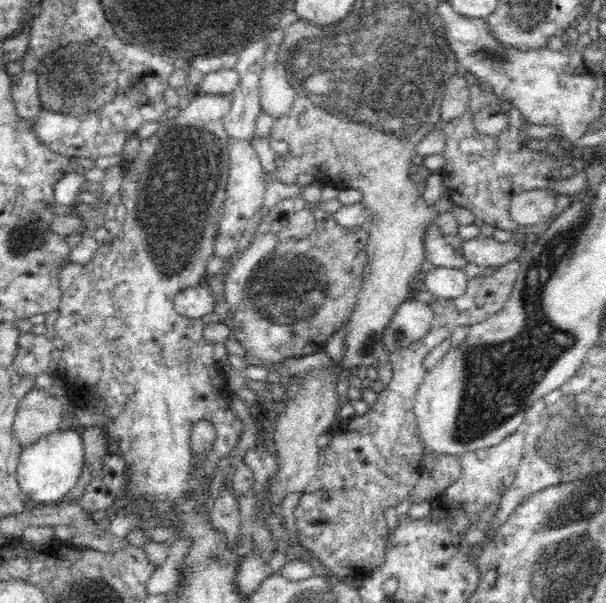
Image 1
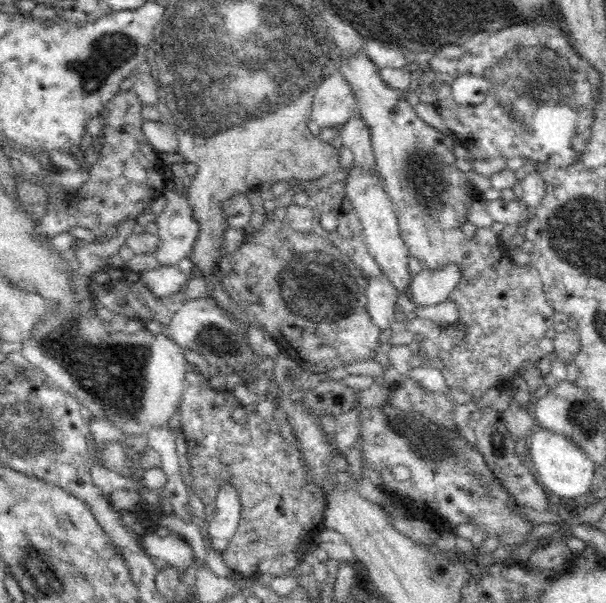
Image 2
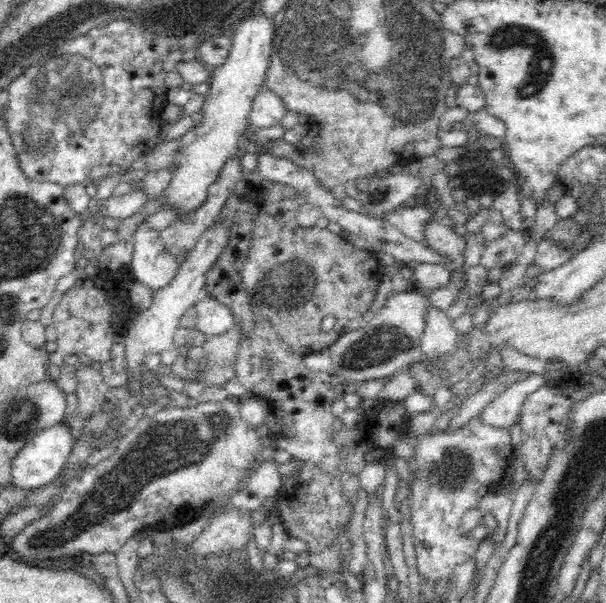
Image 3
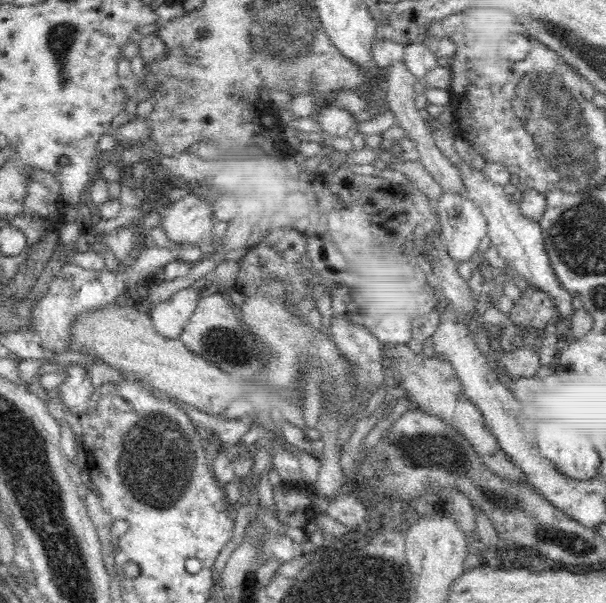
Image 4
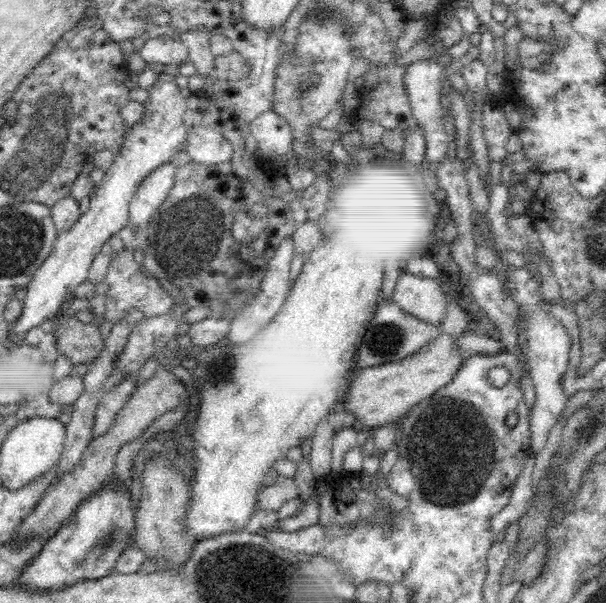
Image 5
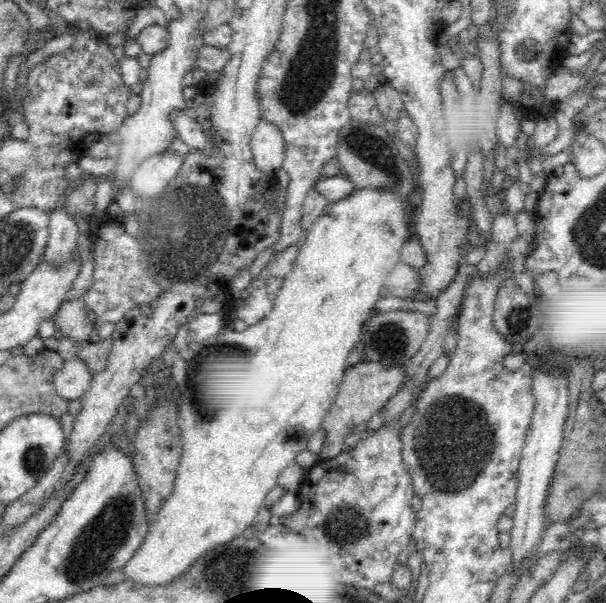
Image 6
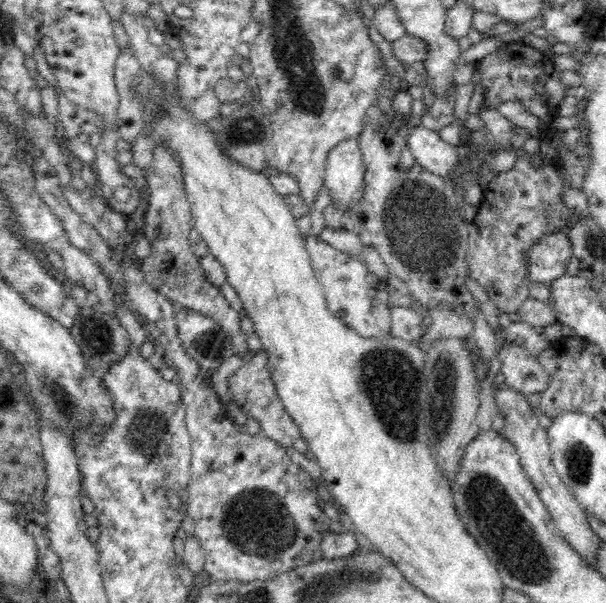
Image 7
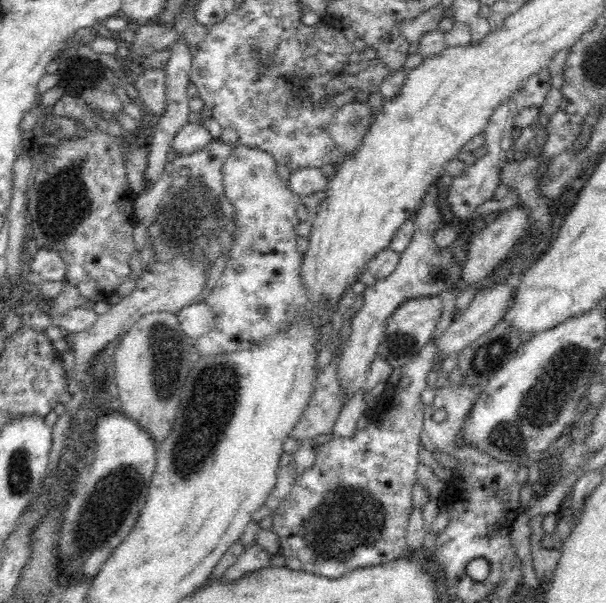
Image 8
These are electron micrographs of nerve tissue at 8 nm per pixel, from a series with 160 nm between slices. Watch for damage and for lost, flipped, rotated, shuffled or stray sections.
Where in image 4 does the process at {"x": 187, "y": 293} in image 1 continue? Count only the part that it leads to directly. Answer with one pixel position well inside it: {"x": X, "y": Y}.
{"x": 461, "y": 224}

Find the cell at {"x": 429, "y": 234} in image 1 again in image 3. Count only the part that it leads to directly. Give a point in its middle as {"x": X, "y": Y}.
{"x": 410, "y": 220}

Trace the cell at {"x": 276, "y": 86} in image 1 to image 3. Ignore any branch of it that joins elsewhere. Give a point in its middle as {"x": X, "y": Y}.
{"x": 268, "y": 111}

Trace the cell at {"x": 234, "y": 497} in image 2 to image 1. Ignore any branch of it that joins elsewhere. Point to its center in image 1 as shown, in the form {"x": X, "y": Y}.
{"x": 430, "y": 557}

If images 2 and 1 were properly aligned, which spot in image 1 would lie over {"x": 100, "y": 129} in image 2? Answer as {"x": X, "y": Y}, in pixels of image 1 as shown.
{"x": 505, "y": 129}

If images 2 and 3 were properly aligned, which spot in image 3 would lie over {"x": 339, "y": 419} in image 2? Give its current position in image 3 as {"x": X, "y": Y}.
{"x": 266, "y": 419}

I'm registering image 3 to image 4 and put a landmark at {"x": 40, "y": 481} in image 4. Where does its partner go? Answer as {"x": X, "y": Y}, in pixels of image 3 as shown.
{"x": 565, "y": 481}

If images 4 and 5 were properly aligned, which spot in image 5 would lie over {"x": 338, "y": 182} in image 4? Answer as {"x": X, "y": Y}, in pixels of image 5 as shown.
{"x": 267, "y": 182}

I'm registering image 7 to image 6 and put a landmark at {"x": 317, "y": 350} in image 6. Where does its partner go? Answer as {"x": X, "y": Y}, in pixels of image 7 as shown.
{"x": 288, "y": 350}

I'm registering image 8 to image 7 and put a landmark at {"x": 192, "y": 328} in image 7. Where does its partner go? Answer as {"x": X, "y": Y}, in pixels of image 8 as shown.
{"x": 413, "y": 328}

